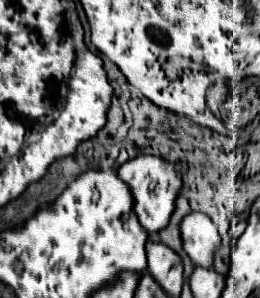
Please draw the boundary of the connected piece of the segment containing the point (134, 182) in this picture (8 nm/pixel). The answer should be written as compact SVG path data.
M153 155L135 157L117 169L119 179L123 179L123 183L127 183L127 187L131 187L131 195L135 195L135 215L149 237L151 237L151 233L159 233L169 223L169 217L175 209L175 199L181 189L181 175L179 175L181 169L183 169L181 163L173 165L173 163L169 163L161 157L153 157Z

